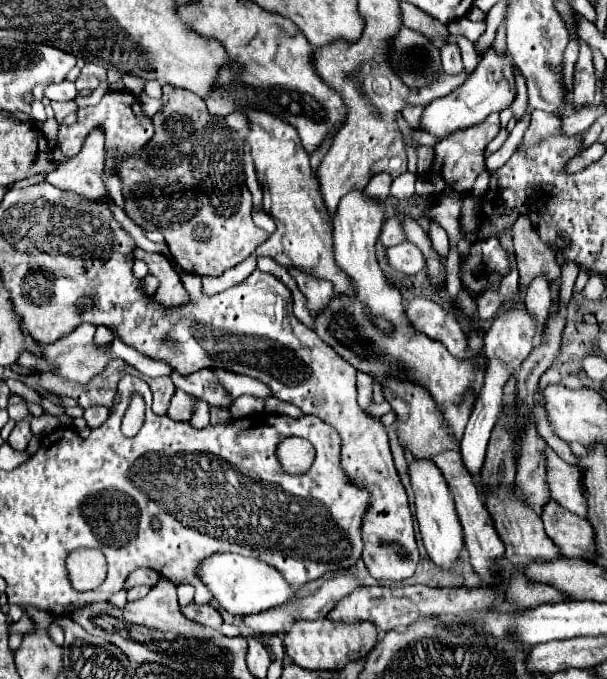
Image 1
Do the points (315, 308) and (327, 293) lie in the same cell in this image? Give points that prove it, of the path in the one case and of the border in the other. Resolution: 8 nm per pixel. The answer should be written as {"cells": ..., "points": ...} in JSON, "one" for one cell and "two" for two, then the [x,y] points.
{"cells":"one","points":[[316,296]]}

